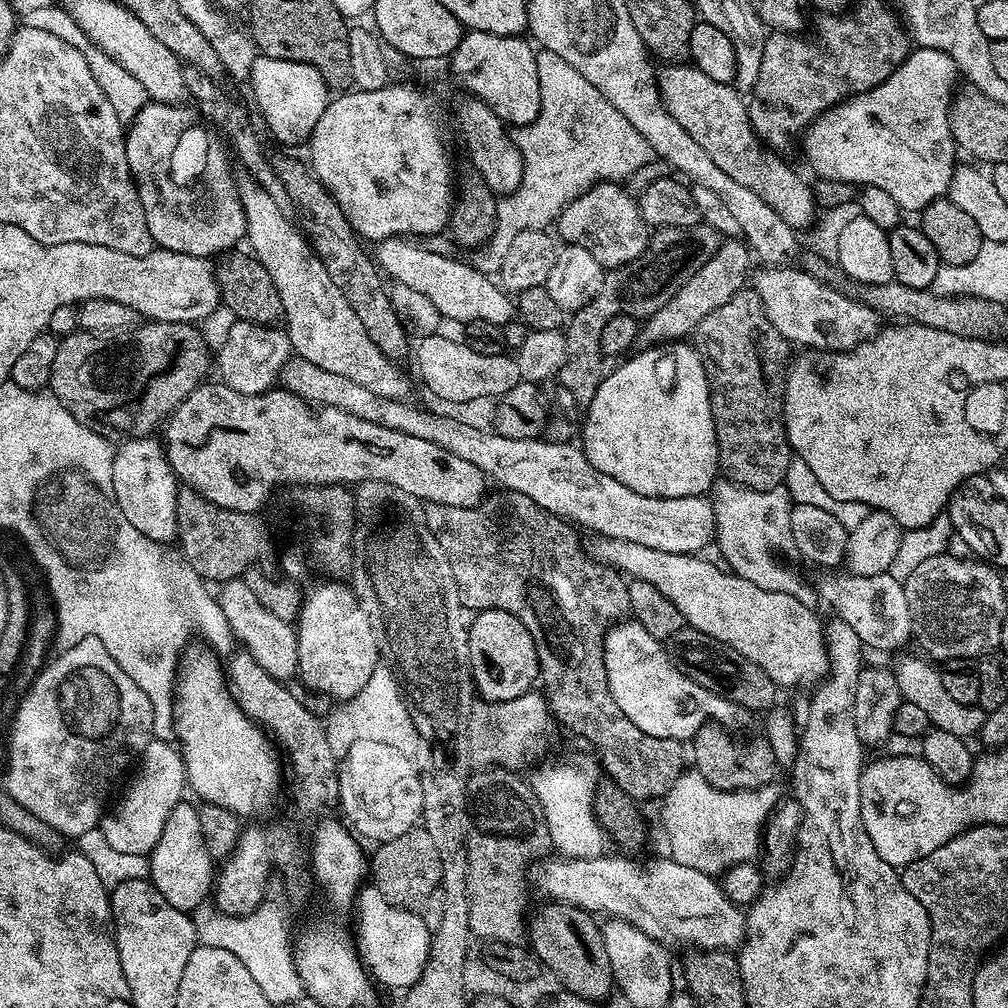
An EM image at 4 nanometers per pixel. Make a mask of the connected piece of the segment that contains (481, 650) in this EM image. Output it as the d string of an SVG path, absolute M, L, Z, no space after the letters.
M486 608L475 613L476 618L468 627L468 671L471 673L475 691L484 695L483 699L488 702L502 700L514 700L520 695L526 695L533 691L534 685L540 678L538 666L538 650L534 650L534 638L530 638L530 630L501 608Z

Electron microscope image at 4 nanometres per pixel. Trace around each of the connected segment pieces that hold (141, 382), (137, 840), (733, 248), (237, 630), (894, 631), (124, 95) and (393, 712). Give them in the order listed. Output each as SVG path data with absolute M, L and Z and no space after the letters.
M161 320L144 322L131 329L129 336L132 336L129 340L120 340L124 338L109 338L107 335L95 336L92 332L83 330L71 332L69 336L63 337L59 341L54 366L50 370L48 380L52 395L58 398L58 402L62 402L62 406L66 411L74 414L74 418L78 418L78 422L82 422L82 426L86 426L90 430L109 438L115 437L115 432L125 432L123 435L128 438L155 433L155 428L158 427L157 429L159 429L167 421L168 417L176 411L177 406L207 377L204 375L208 372L208 364L210 368L210 349L208 343L204 340L203 331L196 324L175 324L174 322L162 322Z
M149 740L138 757L139 764L140 769L137 770L132 785L125 790L124 797L116 805L113 803L105 811L98 827L106 842L114 846L114 850L122 850L122 854L148 856L162 836L170 810L174 810L174 806L185 799L186 777L183 756L167 740Z
M728 238L723 243L724 245L721 243L717 247L710 262L706 262L706 266L702 266L702 270L698 270L698 274L694 274L694 278L690 278L683 284L678 290L678 294L674 294L674 298L670 298L670 302L666 302L666 306L662 306L662 310L658 310L653 316L649 316L643 321L638 337L641 345L655 346L680 342L691 337L695 333L698 322L702 322L702 318L706 318L706 314L711 314L714 310L718 310L718 306L730 302L730 298L734 298L734 294L745 291L747 284L744 283L747 280L749 283L750 280L748 267L754 264L754 257L743 239Z
M243 578L223 581L219 585L220 594L218 601L221 612L226 616L226 622L232 631L233 637L238 641L239 647L245 652L249 652L275 680L288 682L297 675L296 667L298 666L298 644L296 642L296 630L291 623L277 618L275 614L266 610Z
M888 572L873 576L828 576L818 585L818 596L833 608L835 615L854 634L858 634L861 645L865 649L877 648L880 652L888 652L891 648L900 648L907 640L913 639L912 615L906 602L903 584L895 581Z
M50 2L46 6L40 6L38 10L30 10L30 14L23 16L22 20L27 27L47 30L49 34L55 34L57 38L62 38L62 42L80 51L82 58L86 58L86 66L90 66L90 74L94 74L98 86L102 86L102 94L106 94L120 121L131 122L144 109L145 104L149 103L146 86L142 86L142 82L138 82L138 78L134 78L134 74L130 74L126 66L114 62L114 58L110 58L106 50L92 44L87 34L78 26L78 22L74 22L74 18L70 18L68 11L59 3Z
M378 666L358 694L337 703L334 706L336 708L325 717L324 729L330 750L337 758L341 758L356 739L376 741L383 739L384 726L396 728L400 721L404 720L400 698L400 685L395 675L389 669Z

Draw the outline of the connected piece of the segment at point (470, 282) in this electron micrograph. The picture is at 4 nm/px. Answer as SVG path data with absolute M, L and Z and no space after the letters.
M393 238L381 240L375 245L374 259L389 281L397 280L397 285L430 298L440 317L445 321L453 320L457 326L472 324L476 320L503 326L506 321L513 319L513 297L491 275L485 274L479 267L471 268L452 256L431 252L416 243L420 242L413 242L408 238Z

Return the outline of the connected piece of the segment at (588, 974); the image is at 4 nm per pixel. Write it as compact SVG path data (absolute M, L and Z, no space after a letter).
M544 902L534 912L526 924L526 940L532 955L551 973L555 983L559 987L561 984L564 992L573 992L575 996L593 1002L604 1000L614 992L610 959L606 956L597 917L563 902Z

